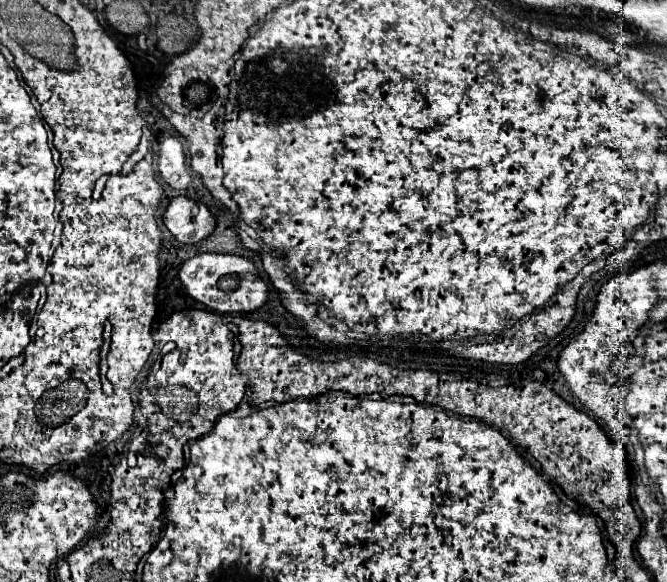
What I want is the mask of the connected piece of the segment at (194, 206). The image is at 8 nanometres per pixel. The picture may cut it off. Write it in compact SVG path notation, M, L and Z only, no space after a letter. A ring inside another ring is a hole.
M174 197L164 213L164 223L180 243L196 243L214 231L216 217L204 203Z

